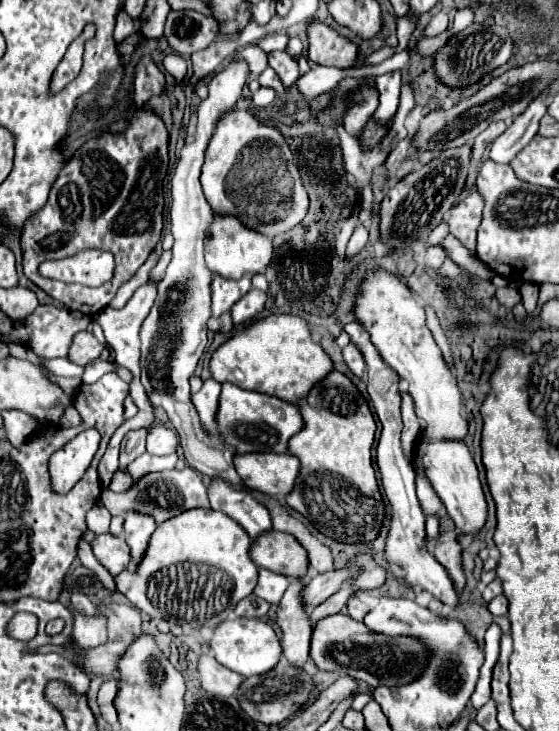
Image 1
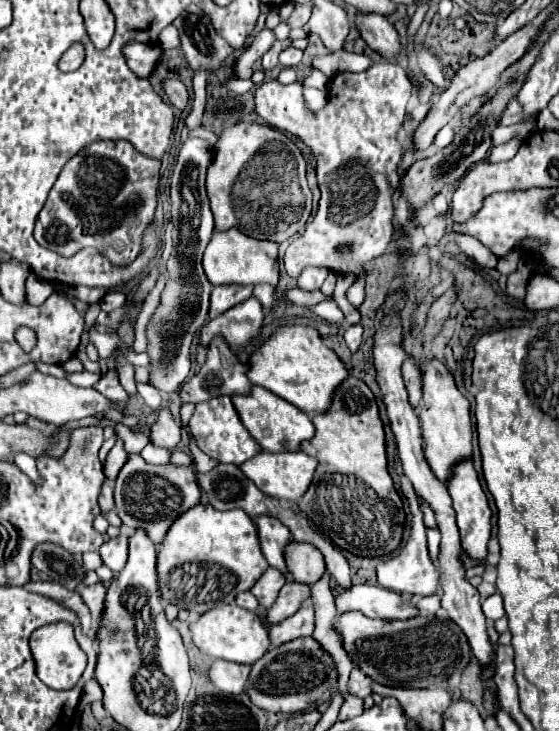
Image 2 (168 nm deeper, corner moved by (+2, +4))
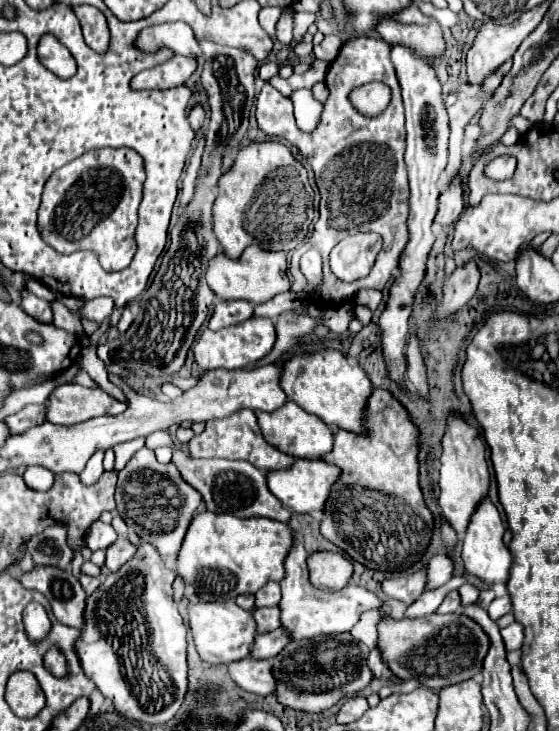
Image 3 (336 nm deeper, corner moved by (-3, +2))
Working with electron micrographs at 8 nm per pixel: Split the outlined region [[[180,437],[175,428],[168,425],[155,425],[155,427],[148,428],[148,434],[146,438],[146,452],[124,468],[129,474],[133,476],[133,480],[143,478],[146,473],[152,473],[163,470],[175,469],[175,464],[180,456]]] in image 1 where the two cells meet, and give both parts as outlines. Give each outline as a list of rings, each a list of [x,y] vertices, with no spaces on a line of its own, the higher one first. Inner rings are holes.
[[[155,425],[148,428],[146,452],[153,456],[167,456],[180,451],[180,437],[175,428]]]
[[[145,452],[136,457],[133,463],[127,465],[124,470],[133,476],[134,481],[137,481],[146,473],[175,469],[179,456],[179,452],[167,456],[153,456],[149,452]]]

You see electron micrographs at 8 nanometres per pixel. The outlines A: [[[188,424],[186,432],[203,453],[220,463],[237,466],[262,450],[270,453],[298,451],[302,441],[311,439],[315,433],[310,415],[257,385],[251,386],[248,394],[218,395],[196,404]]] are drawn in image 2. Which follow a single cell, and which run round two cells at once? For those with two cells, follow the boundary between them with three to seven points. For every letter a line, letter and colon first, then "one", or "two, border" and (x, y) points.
A: two, border (231, 396), (230, 400), (240, 422), (262, 449)

